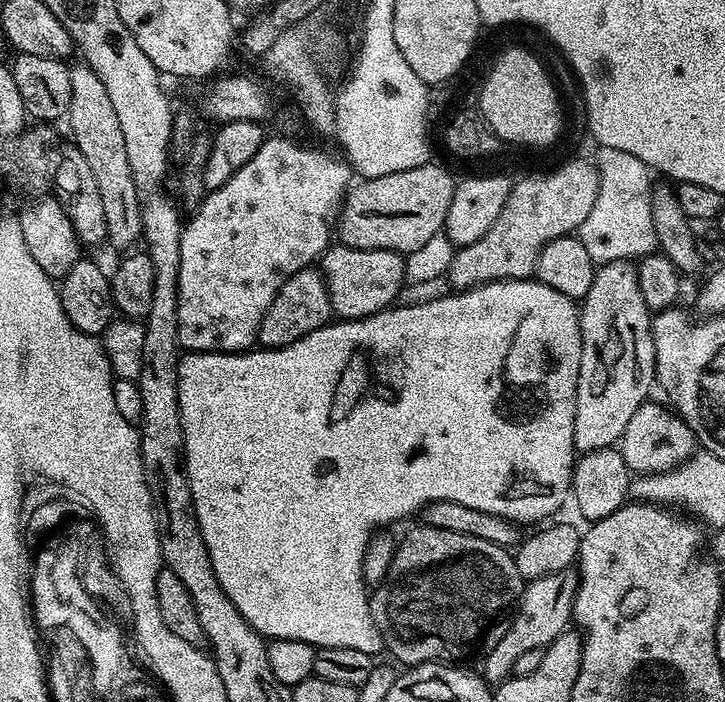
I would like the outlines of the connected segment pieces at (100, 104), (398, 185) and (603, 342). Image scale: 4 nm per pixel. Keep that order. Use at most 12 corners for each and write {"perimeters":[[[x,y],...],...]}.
{"perimeters":[[[71,65],[66,123],[90,162],[107,243],[141,239],[140,199],[102,78]],[[429,162],[353,183],[339,243],[407,254],[441,235],[457,181]],[[631,259],[579,309],[574,446],[613,447],[656,378]]]}

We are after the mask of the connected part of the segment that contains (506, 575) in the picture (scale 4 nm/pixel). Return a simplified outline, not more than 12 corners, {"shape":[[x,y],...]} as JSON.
{"shape":[[486,538],[396,545],[370,614],[404,666],[468,662],[525,581]]}

